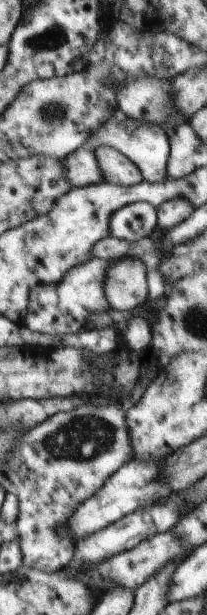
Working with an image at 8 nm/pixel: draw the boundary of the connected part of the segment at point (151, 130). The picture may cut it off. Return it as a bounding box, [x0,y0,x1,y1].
[85,109,170,184]

